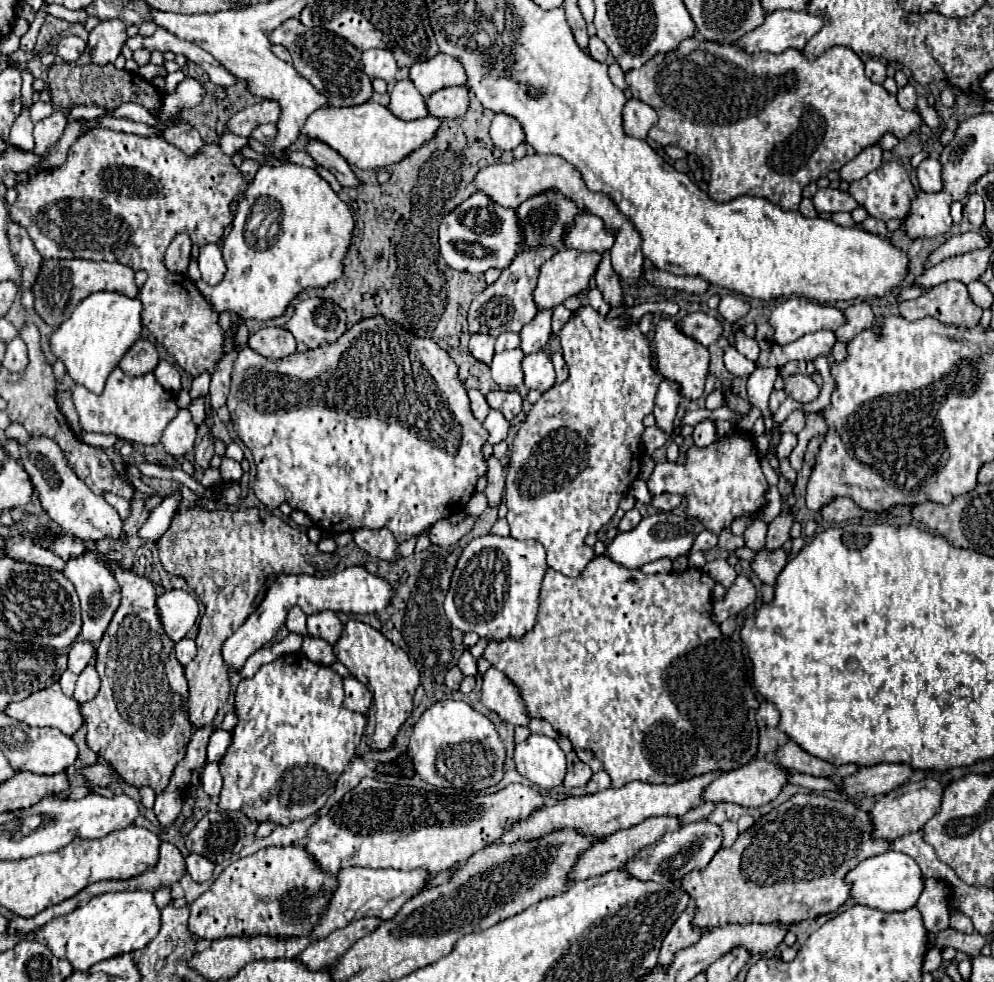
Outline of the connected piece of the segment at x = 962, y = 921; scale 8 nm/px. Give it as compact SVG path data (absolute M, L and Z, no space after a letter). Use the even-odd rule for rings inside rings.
M950 913L950 927L960 931L960 933L974 933L974 927L972 927L972 921L964 915L964 913Z

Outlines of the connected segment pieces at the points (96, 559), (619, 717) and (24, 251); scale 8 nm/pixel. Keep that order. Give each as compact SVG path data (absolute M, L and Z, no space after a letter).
M96 549L84 551L84 555L78 555L76 559L68 559L64 563L64 575L74 583L76 593L80 597L82 607L82 631L80 637L90 643L98 643L112 621L112 615L116 613L116 607L120 605L120 585L116 583L114 569L120 567L122 553L110 549L108 553L98 553Z
M608 555L594 557L578 577L566 577L548 567L542 579L536 627L532 627L532 631L528 631L524 639L502 639L496 643L488 643L484 657L520 689L522 701L530 717L548 721L560 735L572 741L574 751L590 749L596 755L596 759L600 759L600 763L604 765L604 771L612 779L612 787L624 787L626 783L636 779L646 783L670 785L684 779L692 779L696 775L704 775L714 769L732 771L736 767L750 763L756 757L758 727L756 727L754 715L758 711L758 699L754 697L754 691L752 691L750 671L744 659L742 645L722 635L718 625L710 619L712 587L714 587L714 579L700 569L686 569L684 573L672 571L672 573L646 575L640 569L628 569L608 559Z
M8 217L8 239L10 239L10 247L12 247L12 255L16 259L16 263L20 263L20 291L30 291L36 275L40 271L40 263L42 263L42 255L36 251L32 239L28 237L28 233L24 231L24 227L20 227L16 221L12 221Z

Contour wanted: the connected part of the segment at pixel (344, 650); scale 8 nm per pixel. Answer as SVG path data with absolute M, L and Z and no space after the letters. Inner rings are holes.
M348 621L344 625L344 631L334 645L334 655L358 681L362 681L372 691L376 707L376 727L374 735L368 737L368 747L376 751L386 751L392 745L402 723L412 713L412 691L416 691L416 687L420 685L420 673L410 663L404 649L396 647L380 631L362 621Z

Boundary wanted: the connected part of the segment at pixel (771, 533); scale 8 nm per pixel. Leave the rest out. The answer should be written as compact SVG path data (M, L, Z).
M782 511L768 523L768 537L766 537L766 549L774 551L782 547L790 539L790 527L794 523L794 511Z

